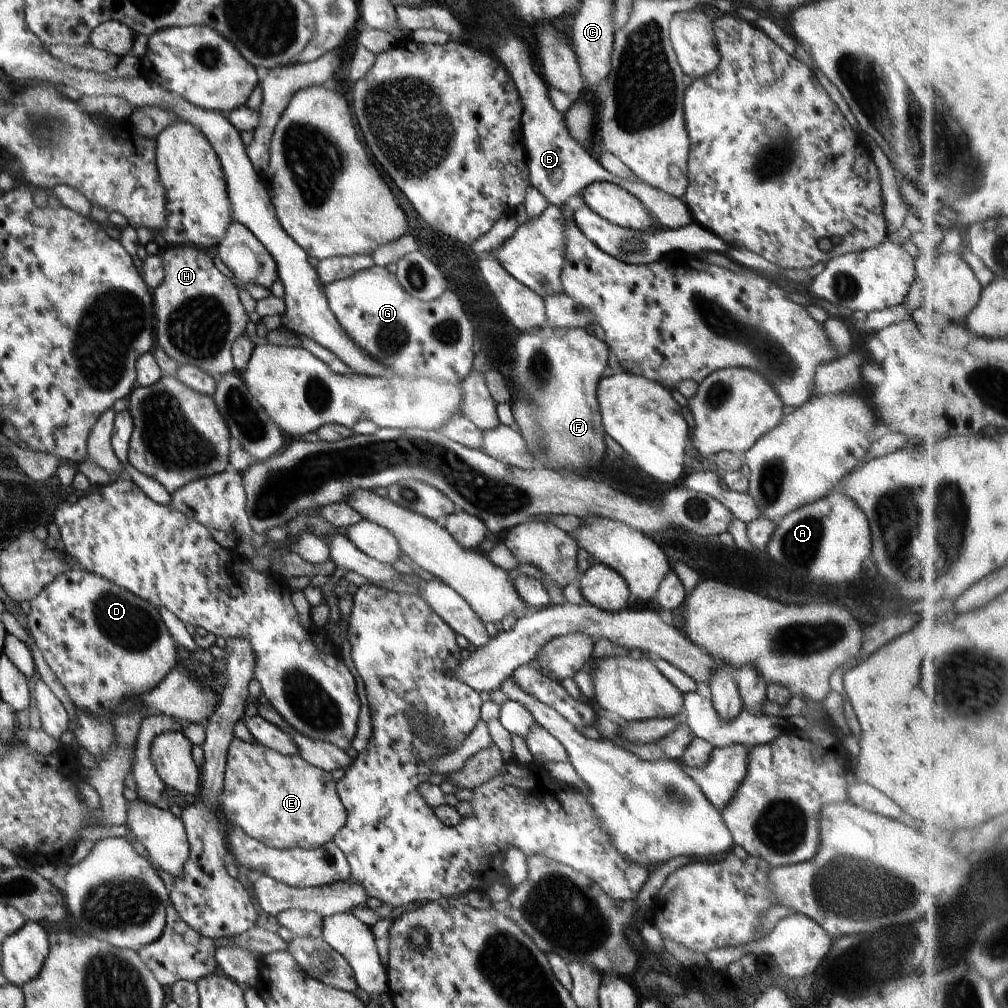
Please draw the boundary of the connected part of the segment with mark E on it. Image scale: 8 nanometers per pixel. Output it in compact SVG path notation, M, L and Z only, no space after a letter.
M234 737L227 750L223 783L220 809L225 812L228 821L262 844L275 849L318 848L332 840L346 824L346 809L336 792L332 775L306 762L300 755L284 756L258 742L246 743Z

